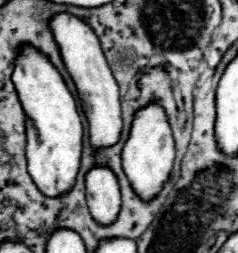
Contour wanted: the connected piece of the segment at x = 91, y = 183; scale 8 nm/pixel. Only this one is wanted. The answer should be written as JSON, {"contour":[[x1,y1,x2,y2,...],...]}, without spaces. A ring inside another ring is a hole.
{"contour":[[92,168,86,174,86,200,92,218,108,226,120,212,120,188,110,168]]}

